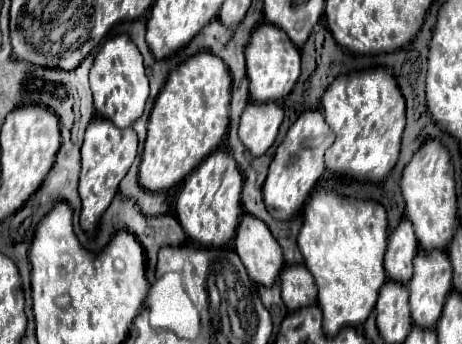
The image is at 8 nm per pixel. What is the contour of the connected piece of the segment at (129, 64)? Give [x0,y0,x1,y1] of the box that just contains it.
[90,35,148,129]

